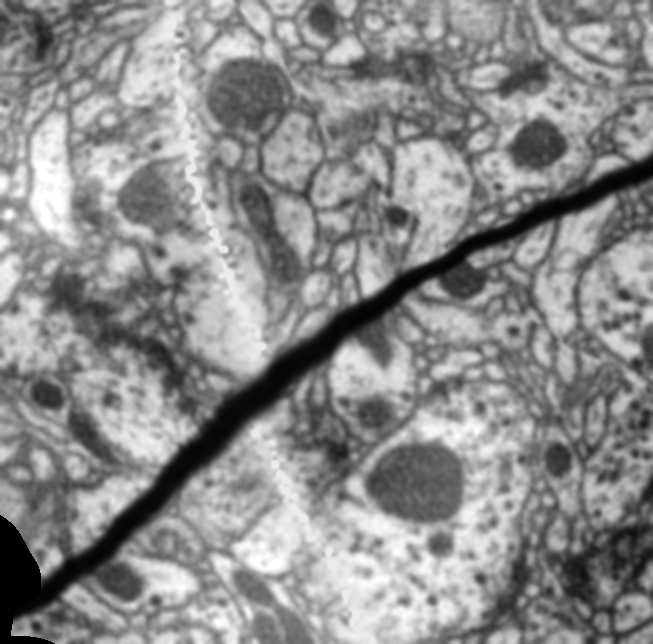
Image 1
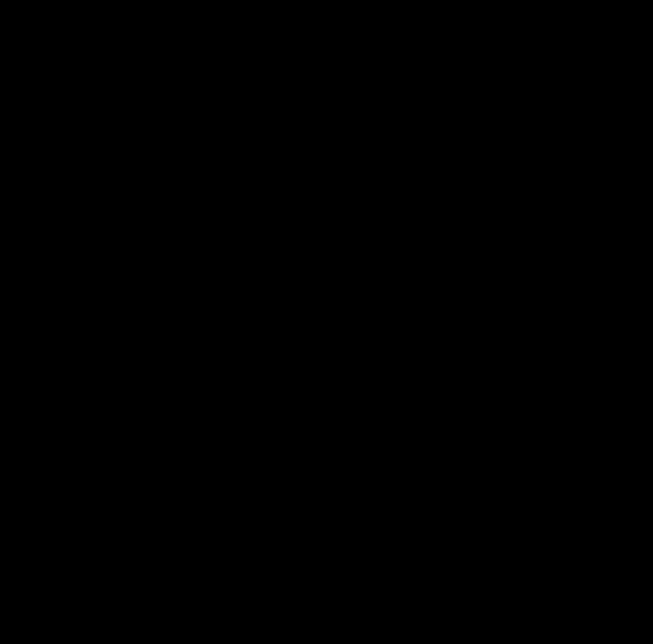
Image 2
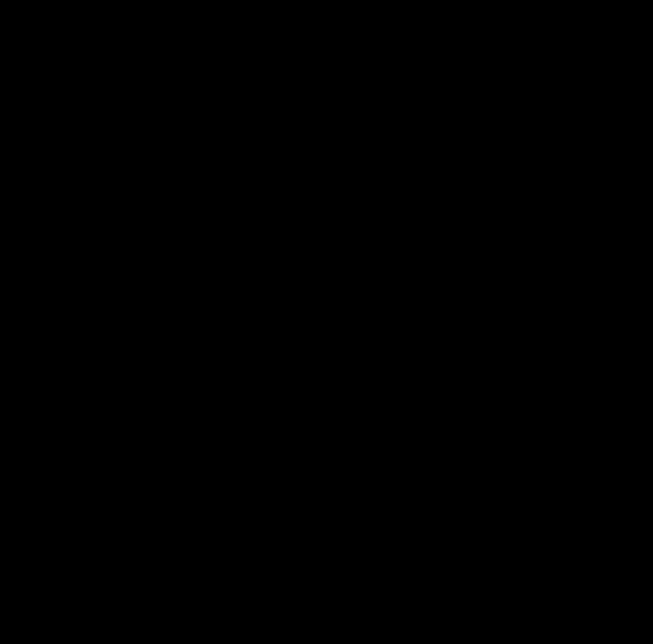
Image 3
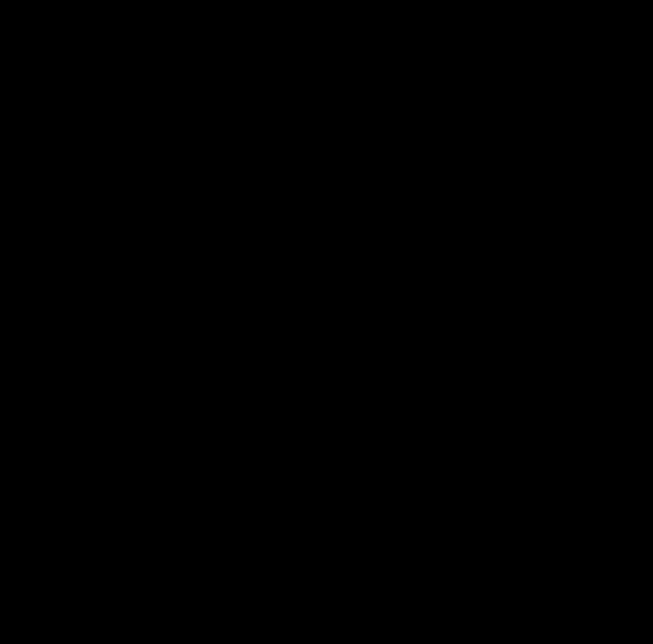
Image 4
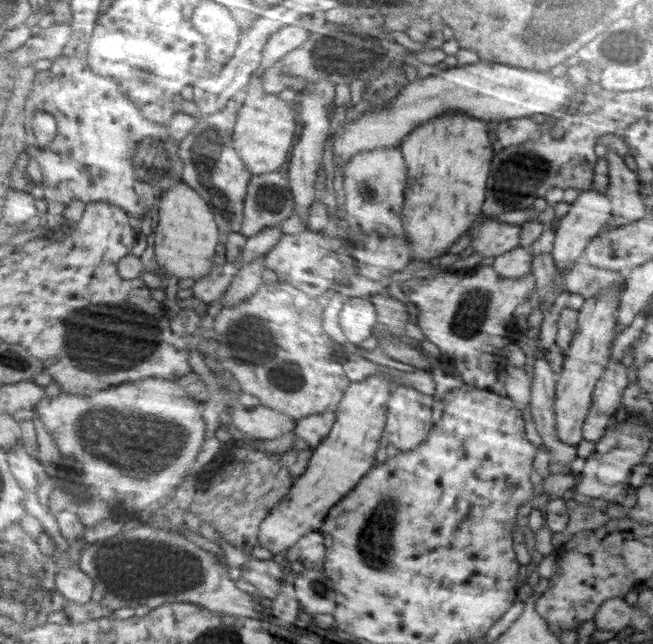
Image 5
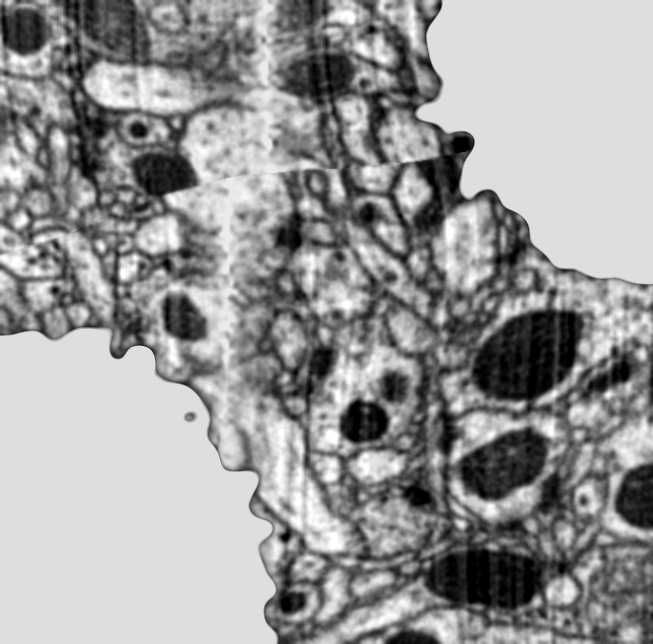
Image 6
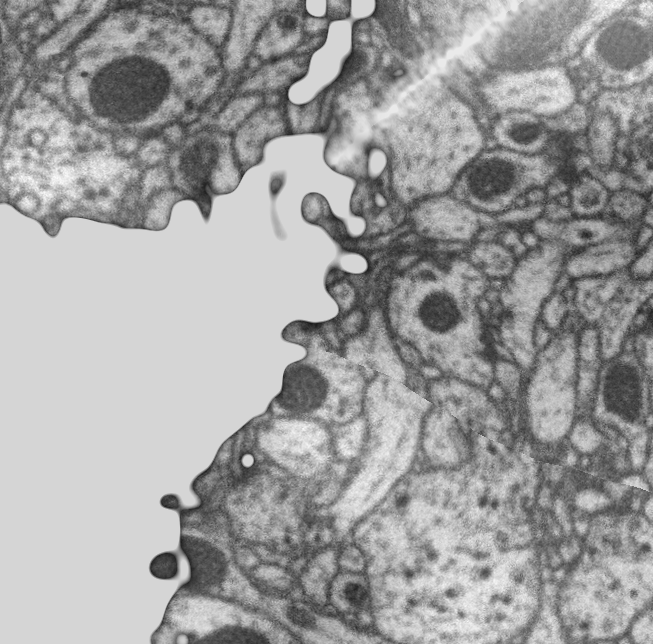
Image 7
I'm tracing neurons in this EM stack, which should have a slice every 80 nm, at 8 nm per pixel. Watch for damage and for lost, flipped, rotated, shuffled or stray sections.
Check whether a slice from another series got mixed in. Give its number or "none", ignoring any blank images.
none

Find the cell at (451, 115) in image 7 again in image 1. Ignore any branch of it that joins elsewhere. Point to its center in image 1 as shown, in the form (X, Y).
(432, 195)

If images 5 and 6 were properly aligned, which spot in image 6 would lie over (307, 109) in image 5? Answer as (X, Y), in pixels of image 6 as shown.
(362, 120)

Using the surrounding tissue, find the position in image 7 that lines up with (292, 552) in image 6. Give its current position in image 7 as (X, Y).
(359, 543)

